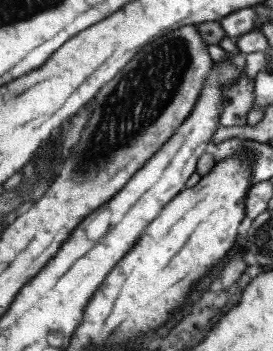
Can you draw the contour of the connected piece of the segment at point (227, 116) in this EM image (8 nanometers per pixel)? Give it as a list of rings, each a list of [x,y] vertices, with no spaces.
[[[239,68],[235,80],[221,88],[219,126],[244,125],[247,119],[247,112],[254,108],[254,99],[253,82],[248,80],[243,68]]]

